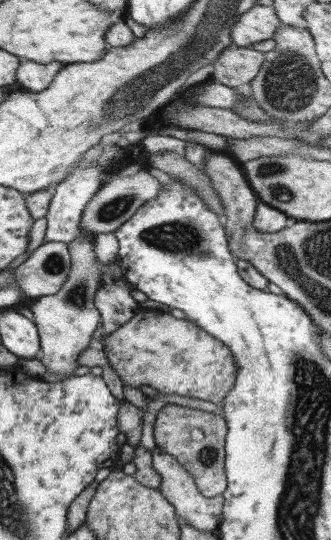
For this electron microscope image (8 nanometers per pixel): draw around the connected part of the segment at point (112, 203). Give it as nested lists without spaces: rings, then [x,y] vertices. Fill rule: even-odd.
[[[135,168],[126,173],[110,175],[101,187],[89,198],[80,215],[79,229],[96,233],[114,232],[124,221],[135,213],[146,201],[153,199],[162,185],[149,172],[148,168]]]

